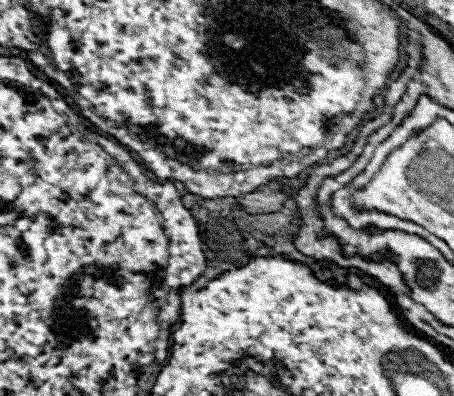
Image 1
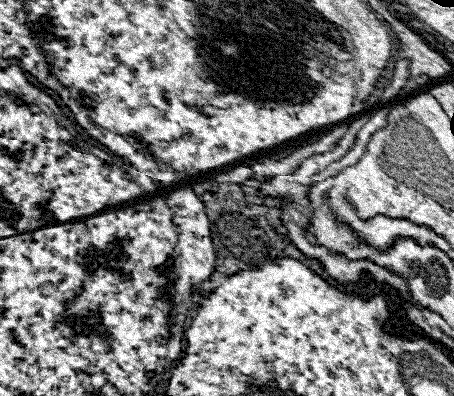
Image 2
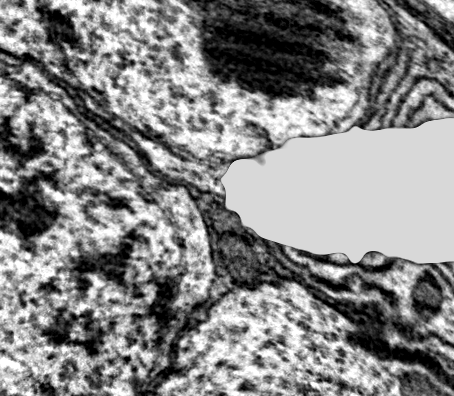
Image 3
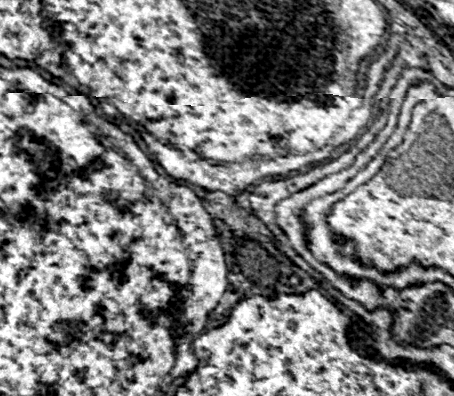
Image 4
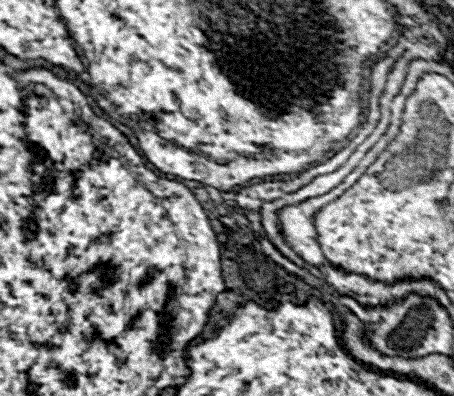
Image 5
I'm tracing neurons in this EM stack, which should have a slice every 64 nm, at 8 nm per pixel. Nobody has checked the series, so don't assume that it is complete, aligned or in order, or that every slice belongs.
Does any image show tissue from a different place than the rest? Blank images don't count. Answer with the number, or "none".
none

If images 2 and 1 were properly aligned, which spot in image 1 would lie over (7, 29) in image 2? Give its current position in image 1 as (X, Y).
(15, 22)

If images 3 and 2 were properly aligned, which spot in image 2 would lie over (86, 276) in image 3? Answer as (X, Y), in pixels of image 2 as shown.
(94, 270)

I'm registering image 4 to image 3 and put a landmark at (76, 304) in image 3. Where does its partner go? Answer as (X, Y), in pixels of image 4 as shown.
(87, 303)

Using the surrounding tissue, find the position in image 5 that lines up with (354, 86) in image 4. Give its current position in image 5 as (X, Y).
(364, 88)

